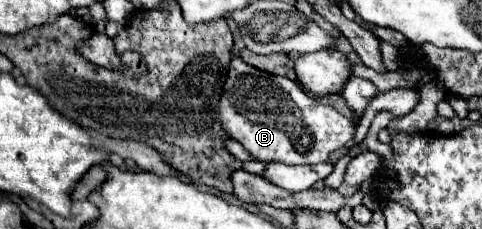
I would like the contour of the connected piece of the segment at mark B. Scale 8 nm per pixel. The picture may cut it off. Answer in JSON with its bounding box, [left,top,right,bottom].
[218,57,356,165]

